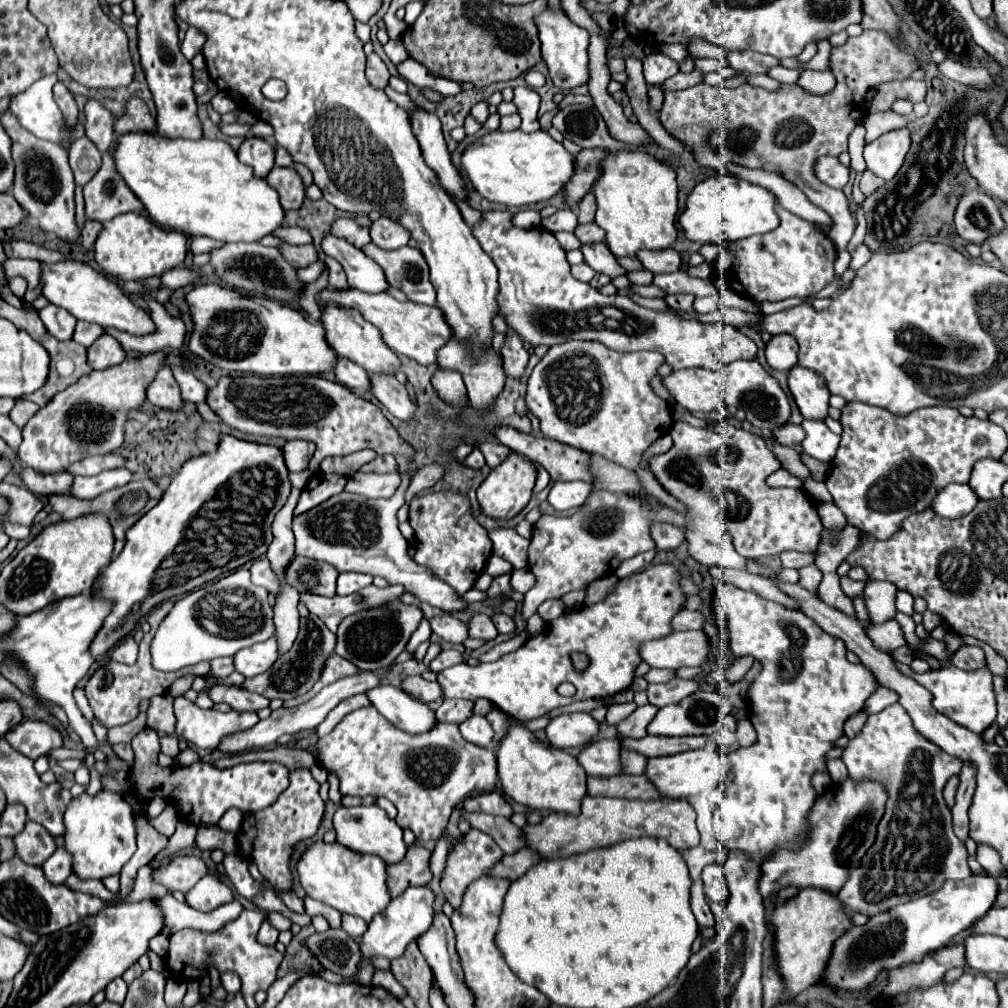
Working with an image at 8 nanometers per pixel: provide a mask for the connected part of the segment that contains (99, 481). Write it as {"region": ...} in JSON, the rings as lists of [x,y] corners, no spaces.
{"region":[[[116,468],[116,470],[104,470],[96,476],[74,476],[72,496],[92,500],[112,488],[120,488],[132,480],[132,472],[128,468]]]}

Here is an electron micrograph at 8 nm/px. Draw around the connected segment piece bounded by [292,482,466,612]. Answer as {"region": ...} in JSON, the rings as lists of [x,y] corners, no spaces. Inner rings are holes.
{"region":[[[404,482],[400,484],[400,488],[394,492],[392,498],[378,498],[378,500],[370,500],[366,496],[360,494],[350,494],[350,492],[342,492],[332,496],[330,500],[326,500],[324,504],[320,504],[318,508],[312,508],[308,512],[304,512],[304,516],[296,516],[292,530],[294,530],[294,538],[296,538],[296,552],[302,556],[310,556],[316,560],[324,560],[330,562],[332,566],[338,568],[338,572],[366,572],[372,576],[382,576],[386,578],[390,584],[402,584],[406,588],[406,592],[412,592],[414,596],[418,596],[420,600],[442,608],[444,612],[456,612],[456,610],[464,610],[466,604],[460,600],[460,596],[456,592],[452,592],[452,588],[438,580],[428,568],[418,566],[406,552],[408,542],[406,538],[400,534],[398,530],[398,520],[396,520],[396,512],[398,508],[404,504]]]}

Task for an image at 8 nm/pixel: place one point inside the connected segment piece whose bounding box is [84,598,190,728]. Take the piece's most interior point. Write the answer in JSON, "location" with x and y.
{"location":[114,692]}

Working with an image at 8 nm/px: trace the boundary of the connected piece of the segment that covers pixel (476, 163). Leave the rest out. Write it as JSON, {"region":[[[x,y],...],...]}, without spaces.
{"region":[[[494,130],[464,150],[462,170],[472,182],[472,186],[486,200],[510,208],[546,202],[552,196],[560,194],[564,190],[564,184],[568,184],[572,172],[576,170],[576,156],[572,156],[560,142],[556,142],[544,130]]]}

